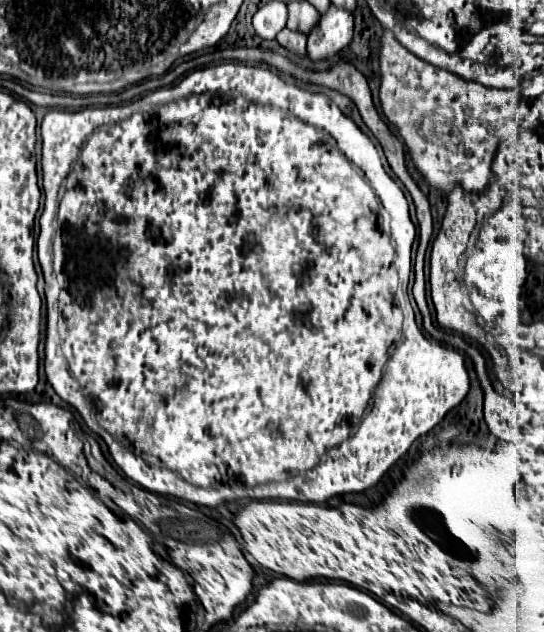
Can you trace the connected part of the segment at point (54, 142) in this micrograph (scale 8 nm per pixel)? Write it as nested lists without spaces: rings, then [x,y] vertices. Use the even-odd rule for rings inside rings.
[[[225,62],[219,66],[209,66],[203,70],[191,72],[175,86],[159,88],[145,98],[131,102],[127,106],[105,106],[105,108],[81,108],[81,110],[51,110],[45,114],[41,122],[41,170],[43,170],[43,190],[45,190],[45,210],[41,214],[41,234],[37,240],[39,264],[45,276],[45,300],[47,300],[47,330],[45,330],[45,374],[55,392],[73,406],[85,420],[87,426],[97,432],[97,426],[103,426],[107,434],[119,438],[121,448],[109,446],[109,452],[115,464],[123,470],[127,478],[137,482],[155,494],[177,496],[203,506],[221,506],[227,502],[239,500],[287,500],[313,504],[326,503],[331,496],[363,492],[375,486],[381,476],[409,450],[415,438],[433,430],[443,416],[455,408],[469,392],[469,374],[465,368],[463,356],[433,338],[425,336],[413,316],[413,308],[409,304],[407,286],[412,269],[411,244],[415,240],[415,226],[409,218],[409,206],[403,190],[395,184],[395,180],[385,172],[379,152],[373,142],[355,126],[355,122],[345,116],[325,94],[309,92],[299,88],[291,80],[283,80],[279,74],[261,64],[235,64]],[[65,186],[63,196],[59,198],[59,188]]]

